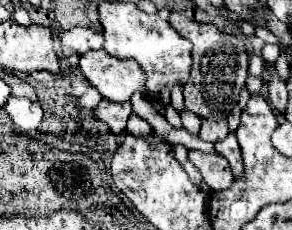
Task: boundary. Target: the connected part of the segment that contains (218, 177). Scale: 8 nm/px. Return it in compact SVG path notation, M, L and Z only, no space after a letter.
M189 150L189 160L201 172L203 182L211 190L223 190L231 184L231 180L233 180L231 168L229 168L227 160L223 156L219 156L217 152L207 154L207 152L199 152L199 150Z

